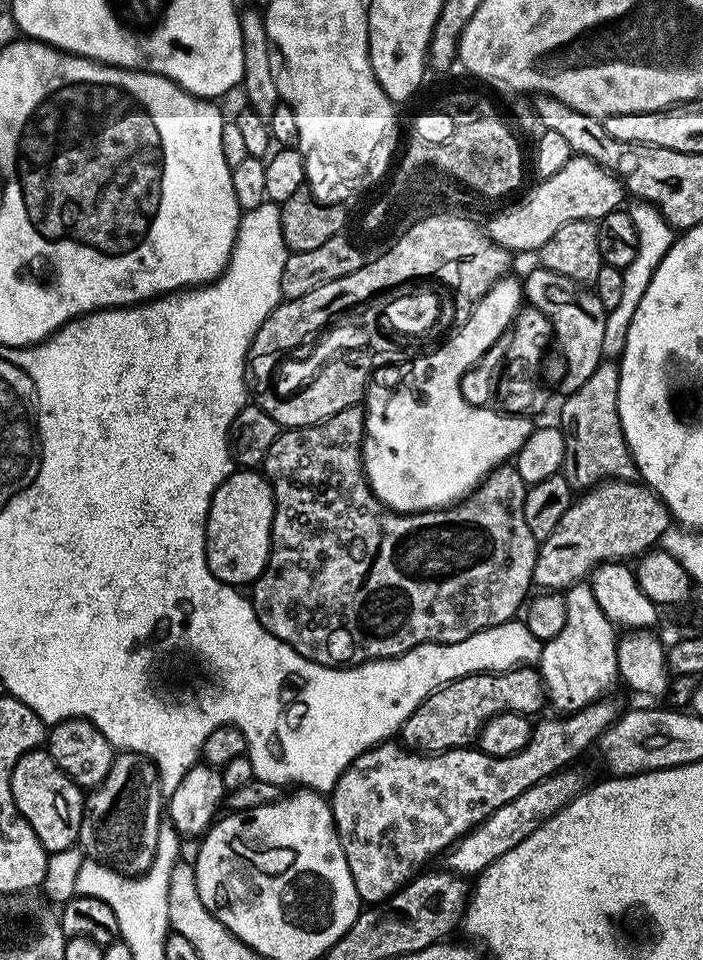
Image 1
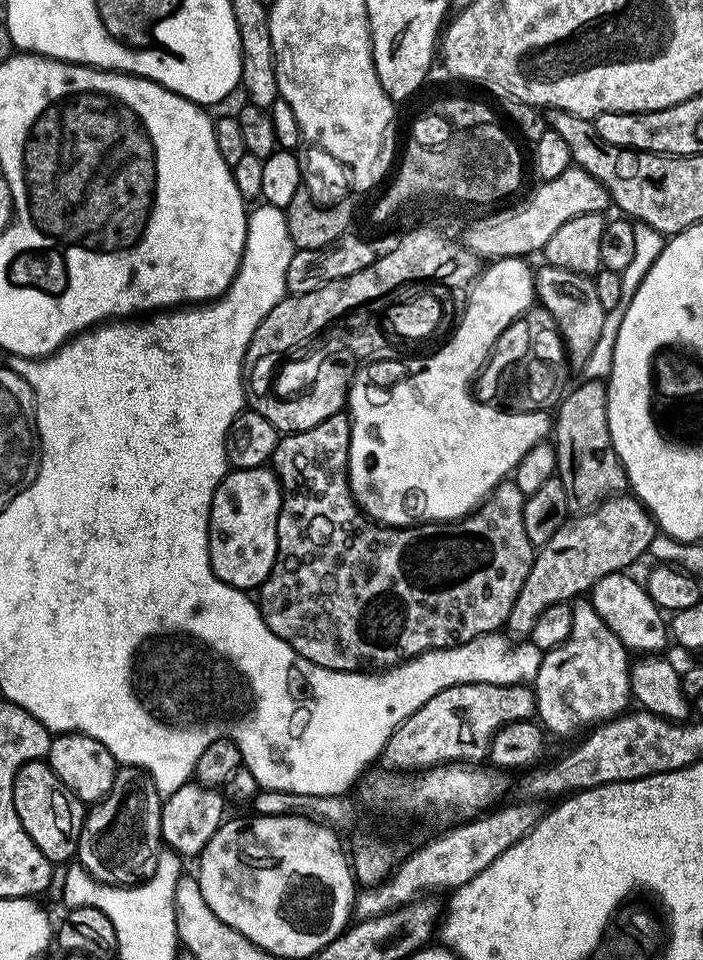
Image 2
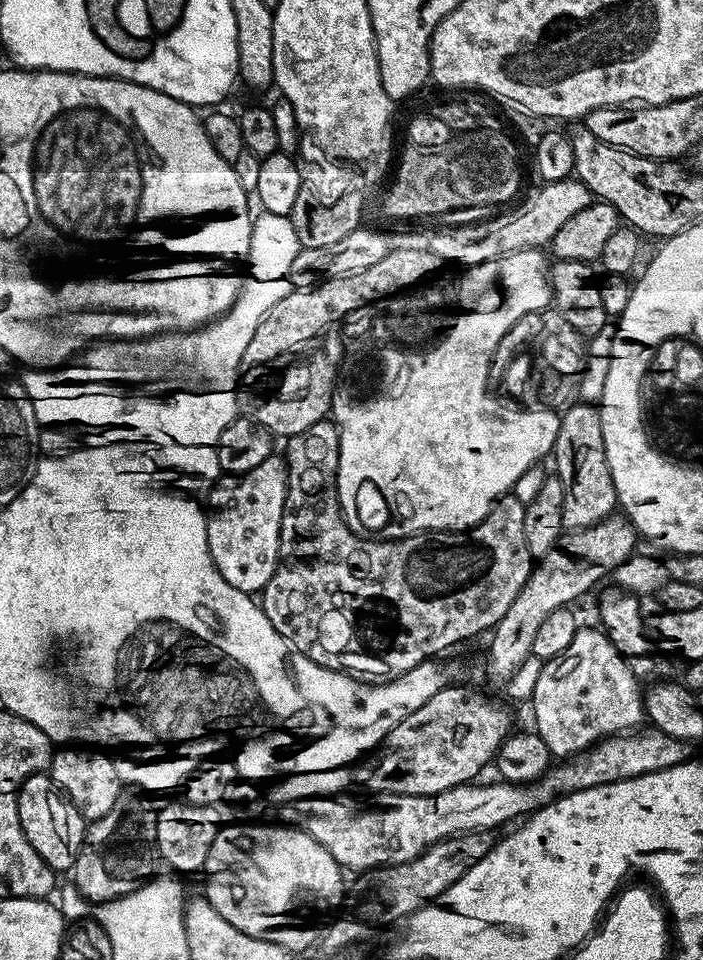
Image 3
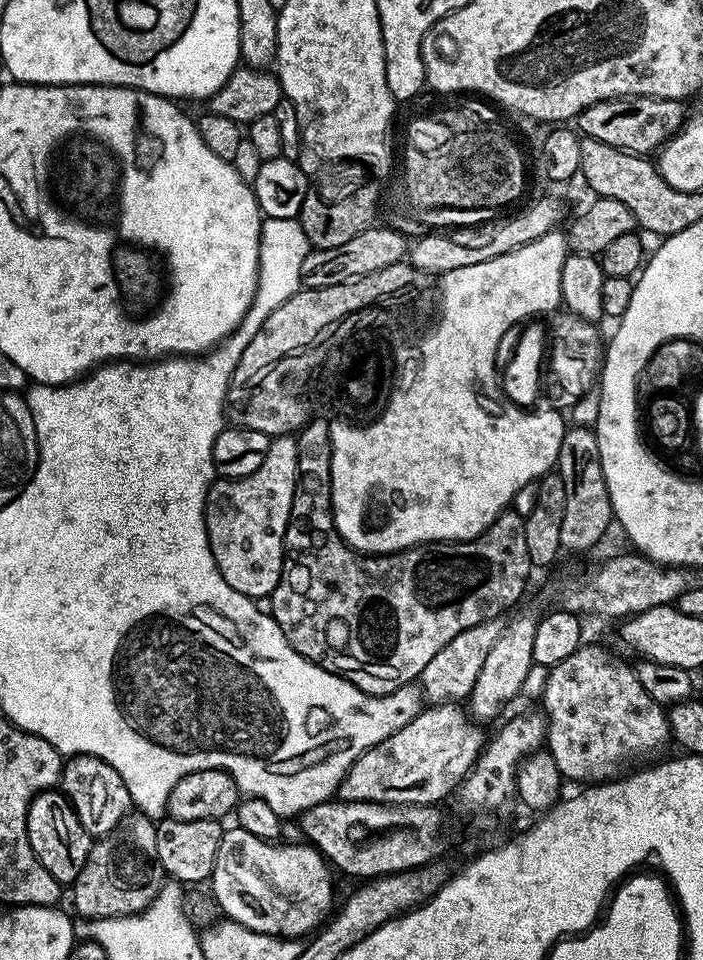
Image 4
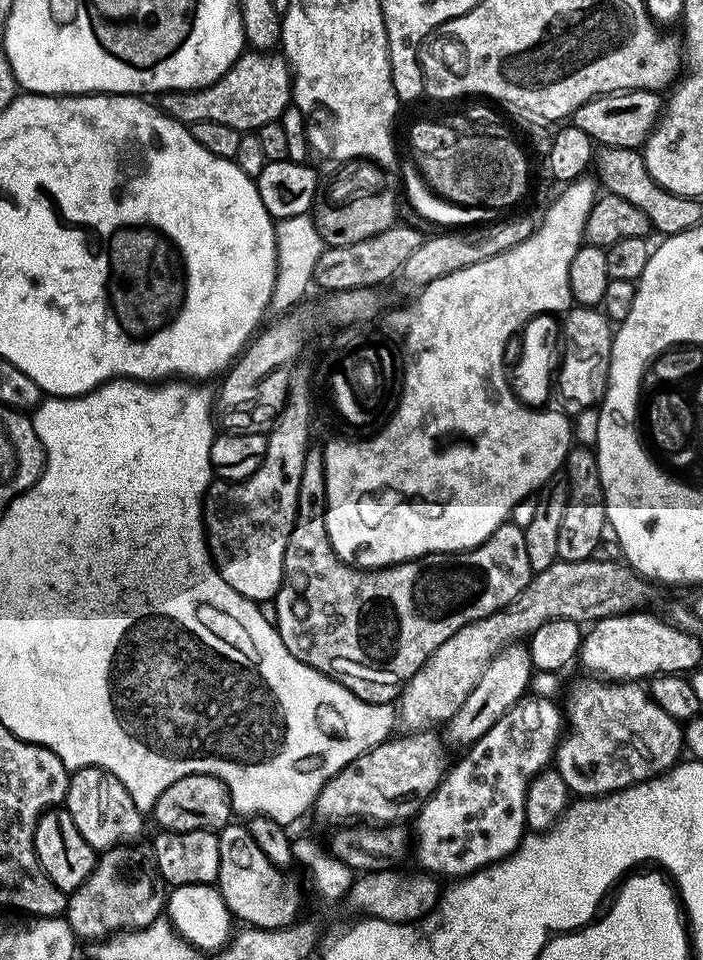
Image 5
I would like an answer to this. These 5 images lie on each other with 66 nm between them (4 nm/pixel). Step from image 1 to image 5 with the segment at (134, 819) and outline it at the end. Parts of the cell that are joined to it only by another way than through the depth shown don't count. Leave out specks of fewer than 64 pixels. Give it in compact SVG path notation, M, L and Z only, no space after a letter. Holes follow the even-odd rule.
M129 842L99 853L90 878L68 896L66 919L73 936L81 941L99 942L117 932L145 928L161 919L166 908L166 885L156 869L151 847L142 845Z

